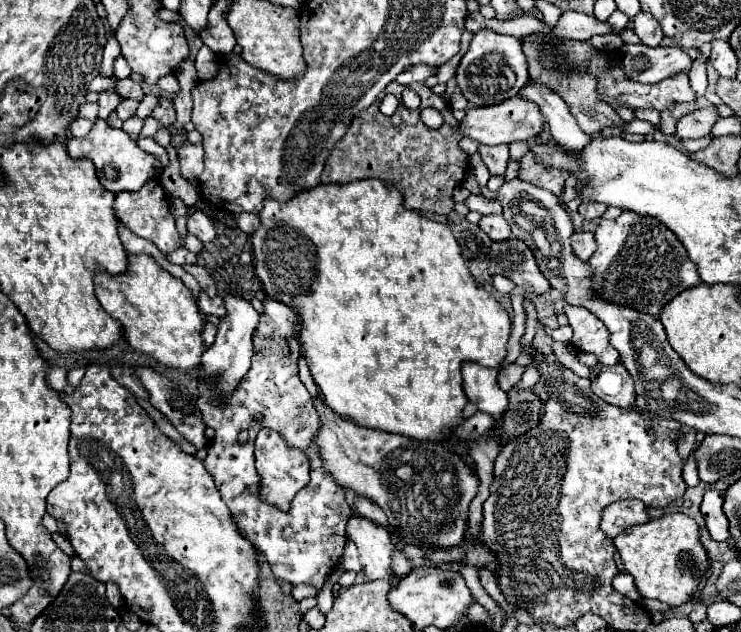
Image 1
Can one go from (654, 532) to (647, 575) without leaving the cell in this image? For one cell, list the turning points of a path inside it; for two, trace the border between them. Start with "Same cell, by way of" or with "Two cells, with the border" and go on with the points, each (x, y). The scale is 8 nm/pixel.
Same cell, by way of (641, 574)

